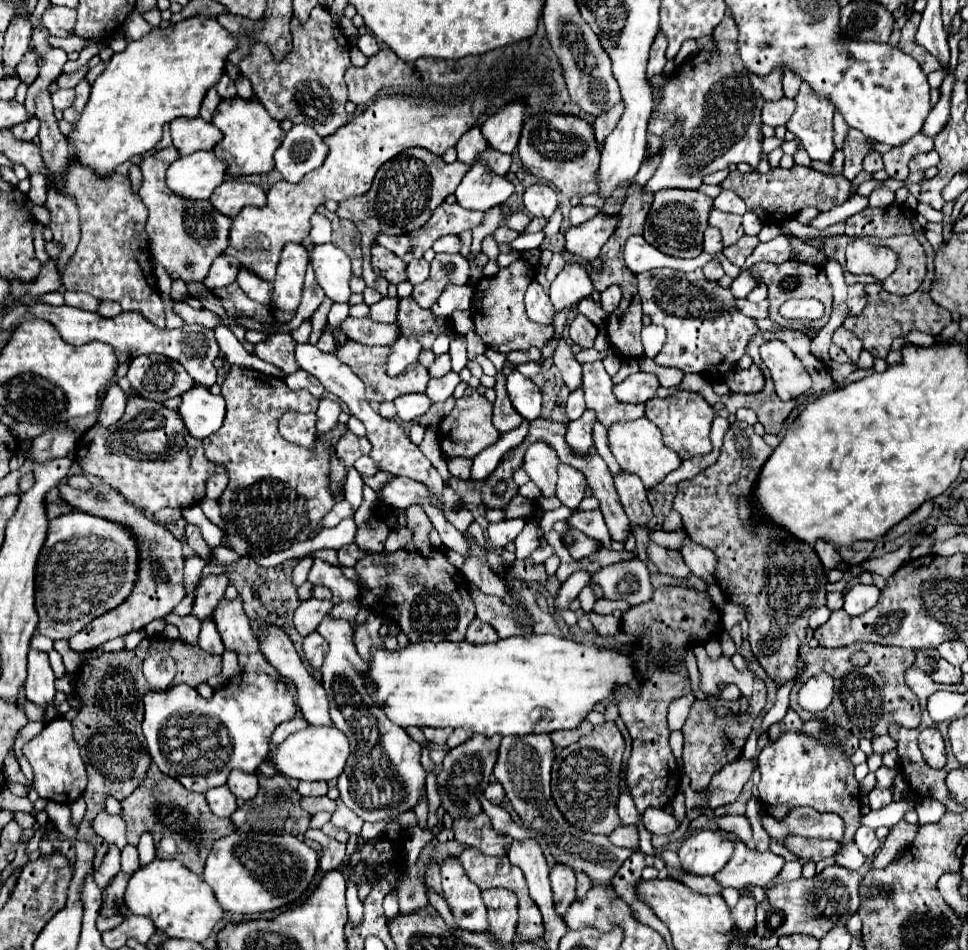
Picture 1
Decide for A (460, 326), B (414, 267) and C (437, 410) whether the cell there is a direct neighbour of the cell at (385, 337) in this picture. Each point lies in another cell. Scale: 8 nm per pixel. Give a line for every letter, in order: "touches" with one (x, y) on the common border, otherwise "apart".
A: apart
B: apart
C: apart

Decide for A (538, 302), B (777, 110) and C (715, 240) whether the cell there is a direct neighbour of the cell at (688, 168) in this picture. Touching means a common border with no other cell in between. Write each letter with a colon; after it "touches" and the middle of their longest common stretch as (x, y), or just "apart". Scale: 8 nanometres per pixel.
A: apart
B: touches (766, 102)
C: apart

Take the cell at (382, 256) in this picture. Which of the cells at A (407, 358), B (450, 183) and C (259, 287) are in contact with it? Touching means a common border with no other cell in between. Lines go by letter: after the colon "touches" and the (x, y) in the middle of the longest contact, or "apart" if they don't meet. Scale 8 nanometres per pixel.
A: apart
B: touches (373, 268)
C: apart

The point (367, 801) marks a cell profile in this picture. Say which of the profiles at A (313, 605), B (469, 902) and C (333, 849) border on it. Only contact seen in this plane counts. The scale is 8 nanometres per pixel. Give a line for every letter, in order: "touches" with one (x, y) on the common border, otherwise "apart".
A: touches (321, 620)
B: apart
C: apart

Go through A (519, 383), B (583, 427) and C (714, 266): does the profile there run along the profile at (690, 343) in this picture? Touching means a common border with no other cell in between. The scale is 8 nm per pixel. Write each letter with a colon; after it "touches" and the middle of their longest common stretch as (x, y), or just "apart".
A: apart
B: apart
C: touches (706, 277)

